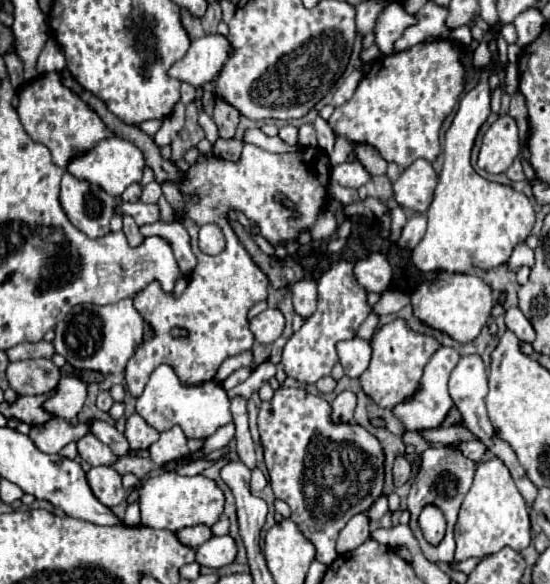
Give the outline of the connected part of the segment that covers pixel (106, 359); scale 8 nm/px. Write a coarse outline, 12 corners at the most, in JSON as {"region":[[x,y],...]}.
{"region":[[131,298],[81,304],[55,328],[73,368],[117,374],[143,342]]}

